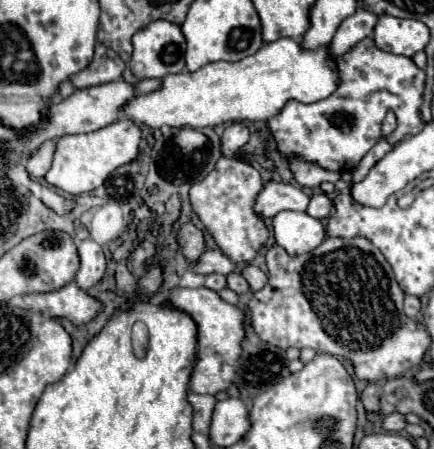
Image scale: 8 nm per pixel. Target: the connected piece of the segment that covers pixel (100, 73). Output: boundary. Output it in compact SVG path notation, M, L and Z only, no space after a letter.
M98 45L92 63L84 71L76 73L70 81L74 83L76 89L104 85L104 83L120 79L124 67L126 67L126 63L118 57L116 51L112 51L112 49L104 47L104 45Z

